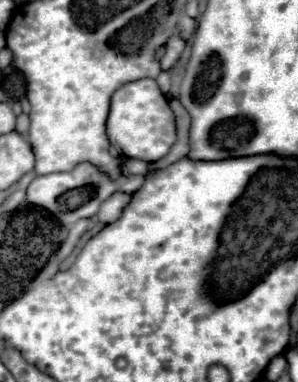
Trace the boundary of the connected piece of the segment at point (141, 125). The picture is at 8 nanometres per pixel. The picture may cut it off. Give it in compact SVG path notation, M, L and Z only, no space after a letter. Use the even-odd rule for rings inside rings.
M140 79L120 87L112 95L110 115L108 115L108 137L122 149L126 157L136 157L142 161L158 161L176 141L174 113L168 107L166 97L160 93L154 79Z

